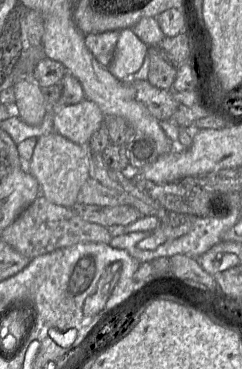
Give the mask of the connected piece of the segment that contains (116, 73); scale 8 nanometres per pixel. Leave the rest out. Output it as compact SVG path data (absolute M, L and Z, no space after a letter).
M131 28L119 31L113 59L108 66L110 73L119 81L129 83L141 68L149 47Z

